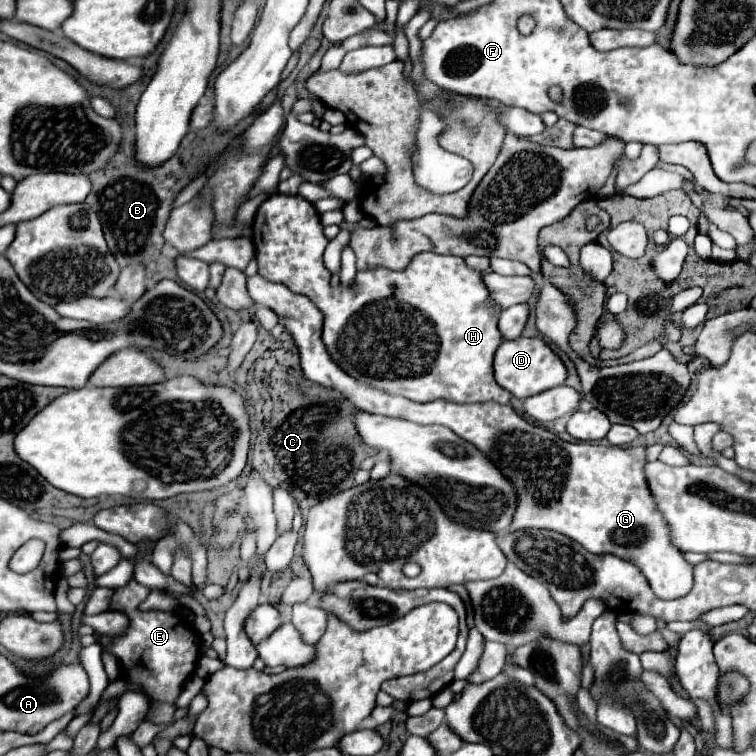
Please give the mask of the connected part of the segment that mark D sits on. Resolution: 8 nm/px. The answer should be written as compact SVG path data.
M516 338L516 340L504 340L496 354L494 354L494 378L496 382L508 390L516 398L528 398L538 392L544 392L546 388L554 388L564 384L566 380L566 366L562 360L550 350L550 346L544 344L542 338Z

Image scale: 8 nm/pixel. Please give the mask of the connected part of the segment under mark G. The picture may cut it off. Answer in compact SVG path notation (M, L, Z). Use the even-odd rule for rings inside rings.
M262 276L248 280L248 294L256 306L260 304L276 310L278 322L286 332L290 332L300 352L300 366L310 382L342 392L346 400L350 400L356 408L370 414L402 418L418 424L442 424L462 440L474 444L498 468L502 468L502 474L510 478L516 490L516 514L510 526L512 532L546 528L566 534L592 554L614 554L622 560L634 562L634 566L638 566L648 578L658 598L680 598L690 592L692 564L688 564L682 552L670 544L668 526L658 514L644 478L642 468L646 464L646 456L642 446L618 448L602 444L564 442L552 432L528 424L508 404L454 404L446 400L414 404L402 396L360 384L358 380L342 372L328 356L320 340L322 312L318 312L306 296L298 296L284 284L268 282Z

